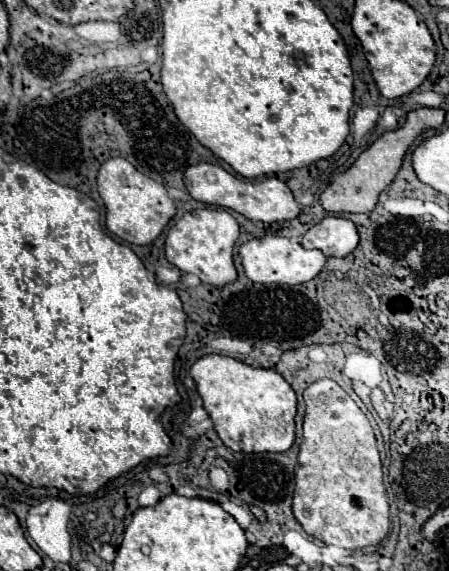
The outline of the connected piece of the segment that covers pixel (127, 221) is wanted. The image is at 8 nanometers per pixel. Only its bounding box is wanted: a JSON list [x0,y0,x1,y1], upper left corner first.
[97,158,177,244]

